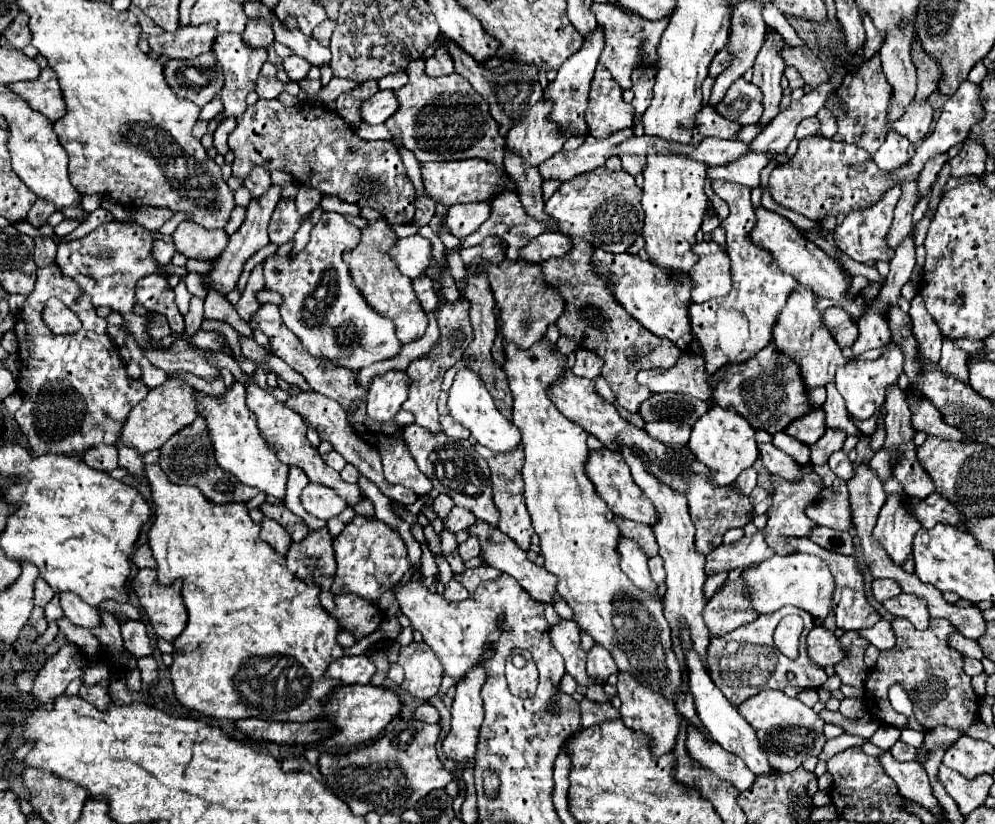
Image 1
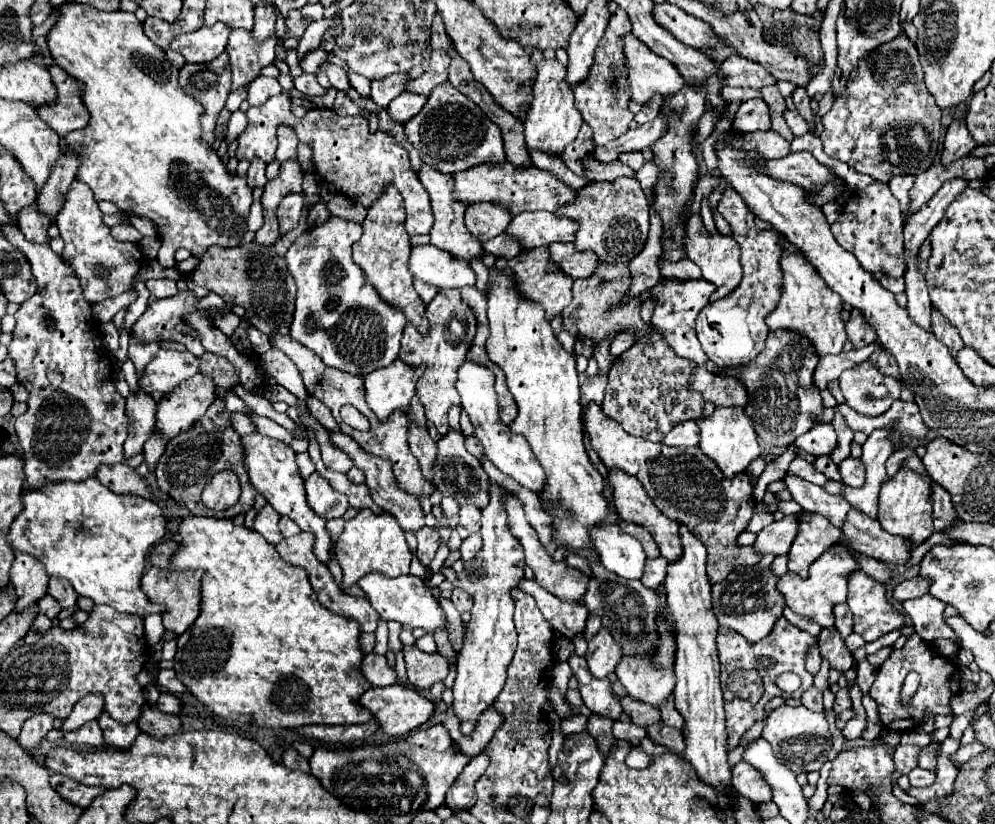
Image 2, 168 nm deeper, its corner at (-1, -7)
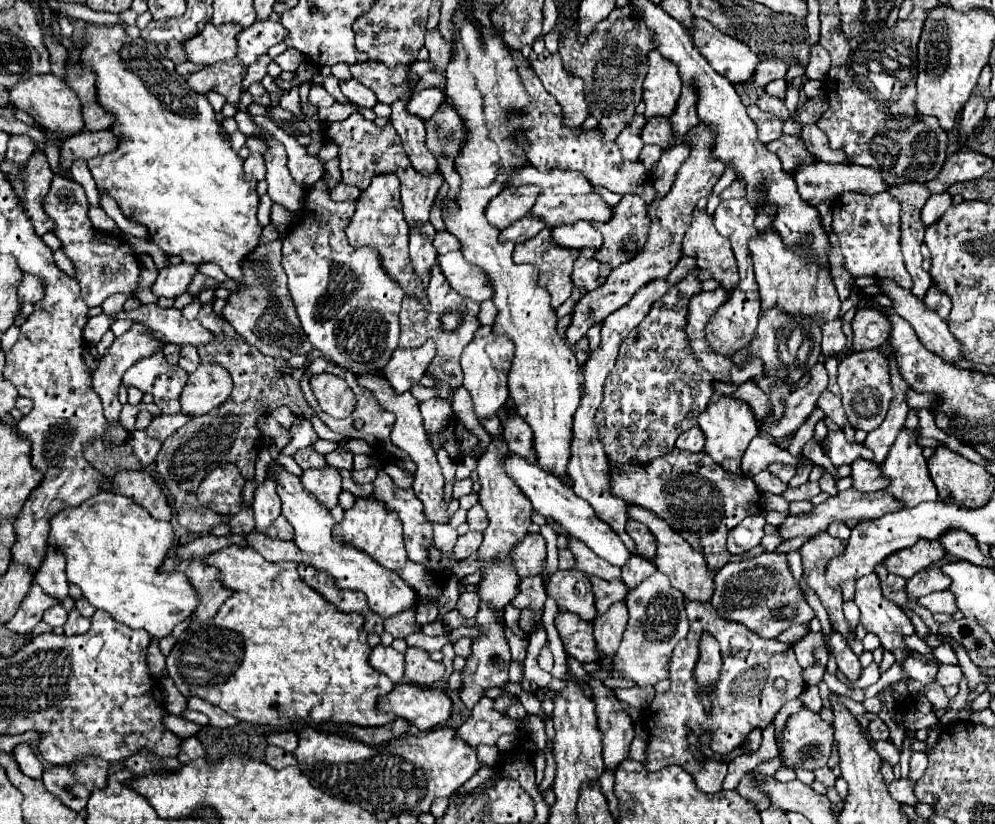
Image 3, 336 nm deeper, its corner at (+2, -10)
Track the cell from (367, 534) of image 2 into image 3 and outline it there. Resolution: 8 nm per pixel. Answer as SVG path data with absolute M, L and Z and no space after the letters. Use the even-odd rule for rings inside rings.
M373 497L355 499L355 505L345 511L343 521L337 525L337 535L341 535L341 539L345 543L351 543L357 549L365 551L367 555L371 555L385 569L399 571L407 563L407 553L405 553L405 545L403 545L403 527L401 527L399 515L389 511L385 507L385 503L381 503Z

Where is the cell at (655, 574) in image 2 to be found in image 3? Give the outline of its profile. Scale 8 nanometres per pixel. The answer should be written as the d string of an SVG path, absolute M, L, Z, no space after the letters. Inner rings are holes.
M631 555L629 563L625 563L625 567L621 567L621 577L623 577L625 585L629 589L633 589L633 587L637 587L637 583L647 579L655 571L657 571L657 567L651 561L647 561L647 559L639 557L639 555Z

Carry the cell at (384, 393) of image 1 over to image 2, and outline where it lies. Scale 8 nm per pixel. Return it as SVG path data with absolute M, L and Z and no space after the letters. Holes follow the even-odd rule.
M398 358L392 366L380 368L364 378L366 402L382 422L388 420L394 410L410 406L416 382L422 376L422 368L424 366L410 368Z

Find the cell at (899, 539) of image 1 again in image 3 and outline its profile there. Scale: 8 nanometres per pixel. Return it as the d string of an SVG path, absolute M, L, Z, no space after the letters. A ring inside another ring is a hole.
M905 427L901 429L901 433L897 435L893 447L889 449L889 455L885 459L885 463L881 465L881 471L891 479L891 485L885 489L889 491L895 499L903 501L905 507L915 507L923 501L937 501L937 489L931 483L929 477L929 469L927 469L927 459L923 457L923 447L917 443L919 441L919 429L915 431L907 431Z

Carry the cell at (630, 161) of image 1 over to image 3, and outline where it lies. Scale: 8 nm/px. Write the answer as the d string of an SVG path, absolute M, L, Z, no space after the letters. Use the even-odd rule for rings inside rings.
M633 115L633 119L629 121L629 127L625 127L625 131L621 131L621 135L617 137L617 145L623 153L623 157L629 161L637 161L637 157L639 157L639 151L643 147L641 127L645 123L647 123L645 115Z

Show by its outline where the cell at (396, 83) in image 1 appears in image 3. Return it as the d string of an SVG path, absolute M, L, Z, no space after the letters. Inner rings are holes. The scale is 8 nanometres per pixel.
M435 29L435 31L427 31L427 37L425 37L425 47L429 49L429 57L431 57L431 63L435 65L435 71L437 73L443 73L447 63L449 63L449 55L451 55L451 45L441 37L441 33Z

